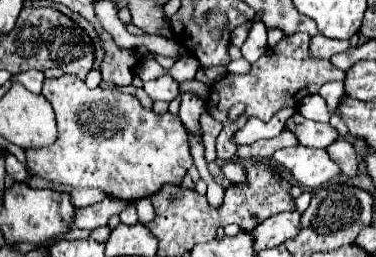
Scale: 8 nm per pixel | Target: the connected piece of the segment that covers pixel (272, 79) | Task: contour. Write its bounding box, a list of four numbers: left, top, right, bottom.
[208,33,346,161]

